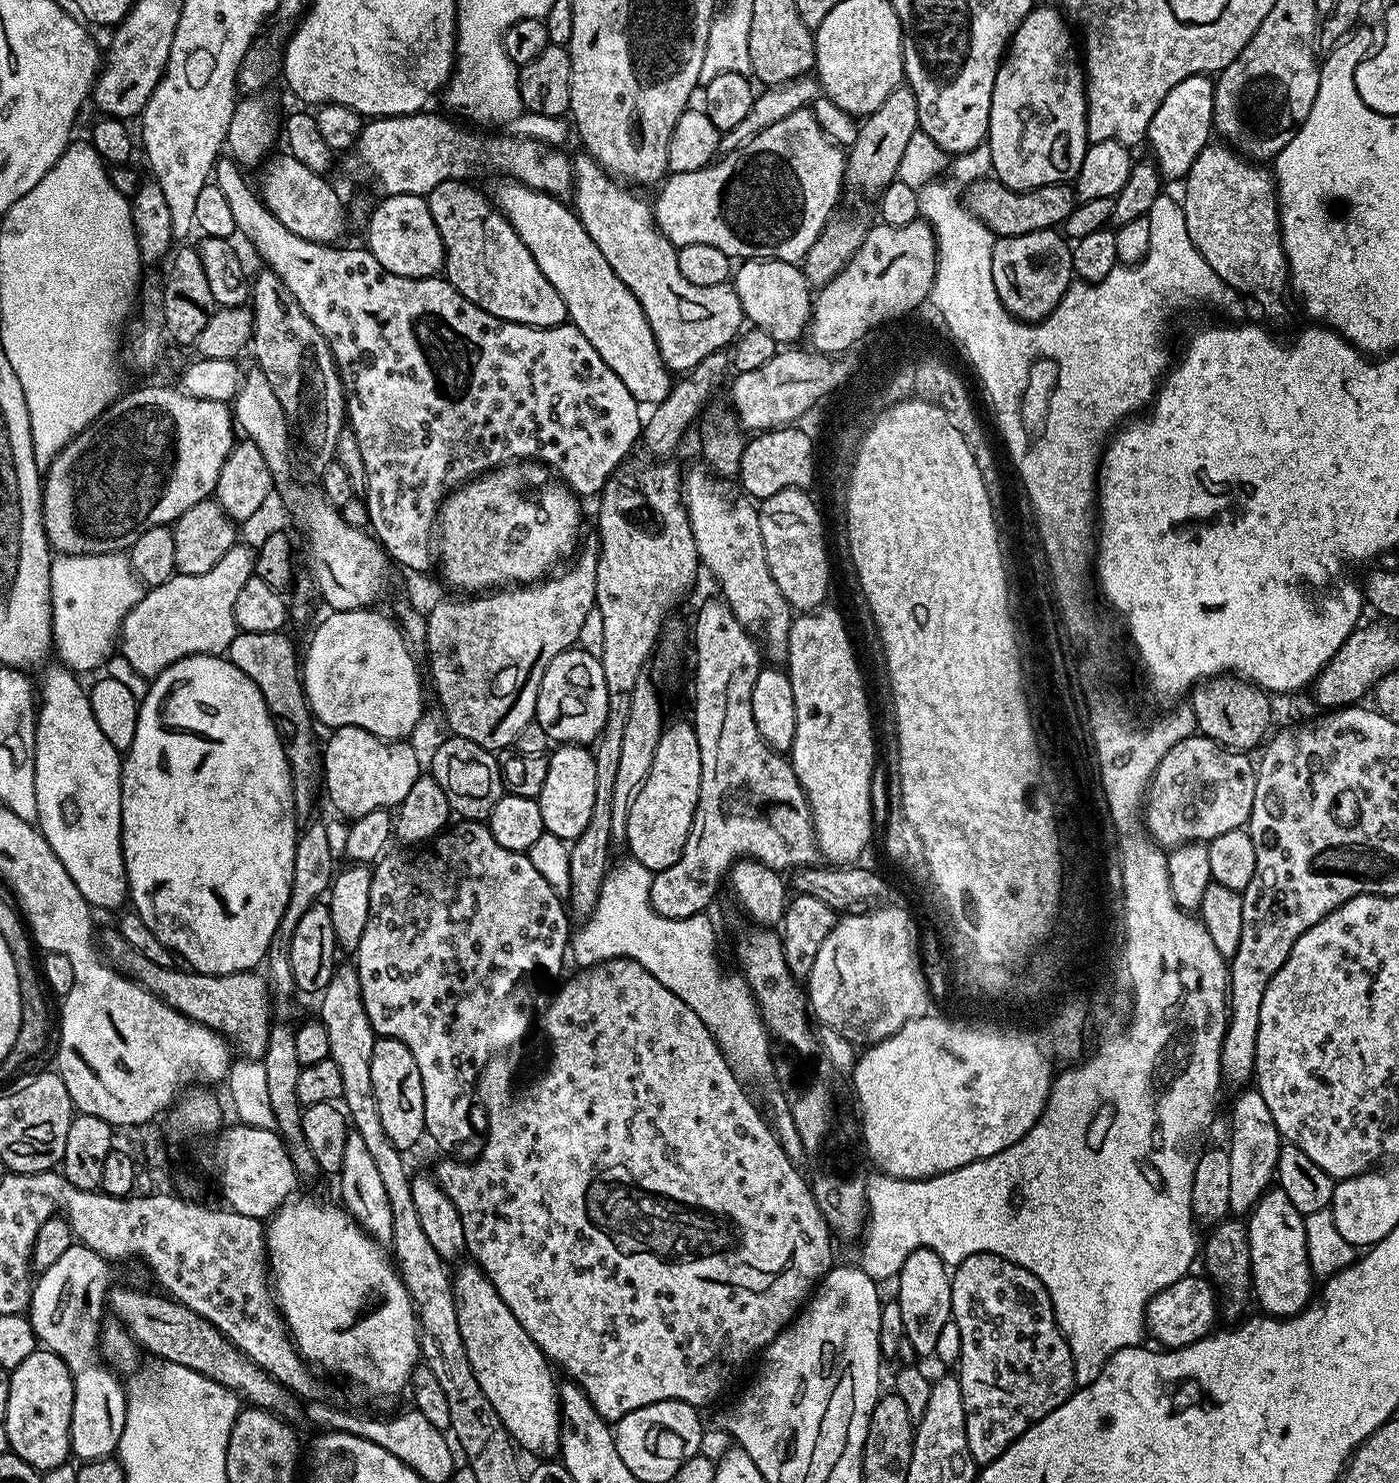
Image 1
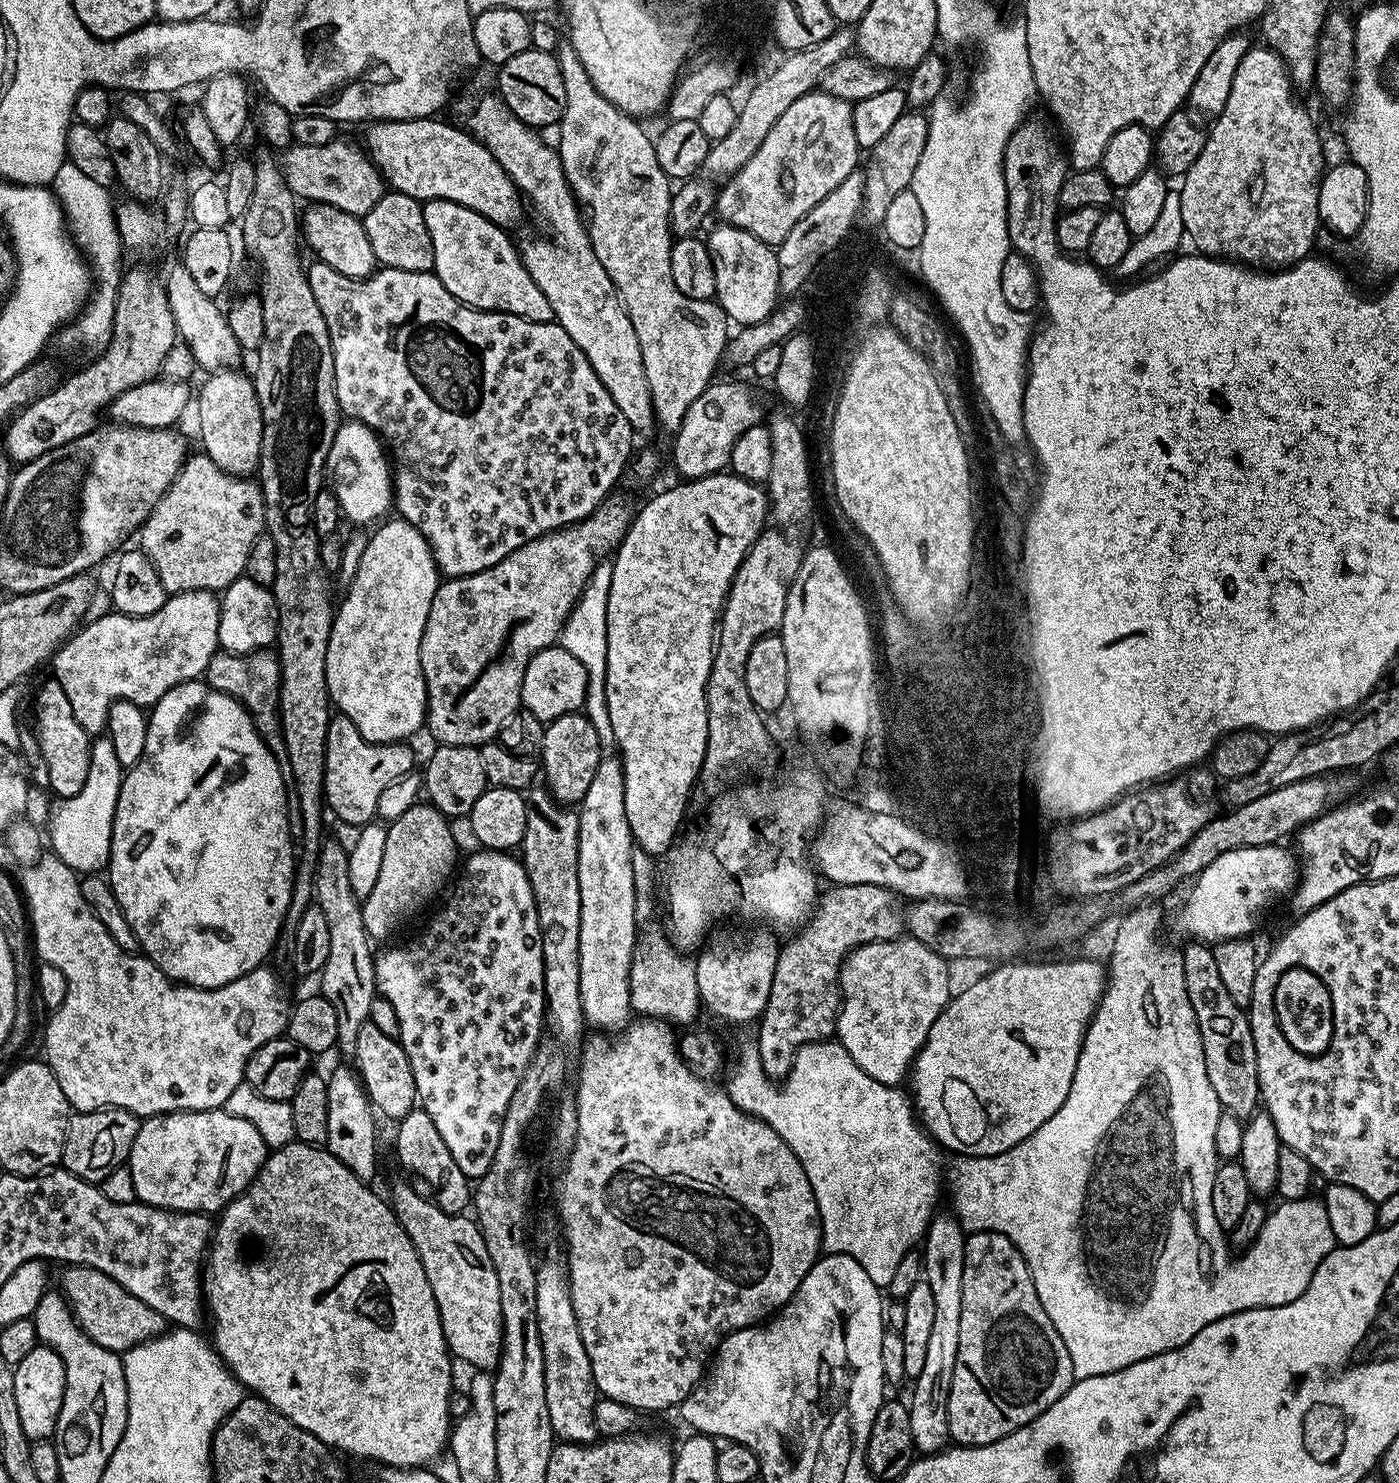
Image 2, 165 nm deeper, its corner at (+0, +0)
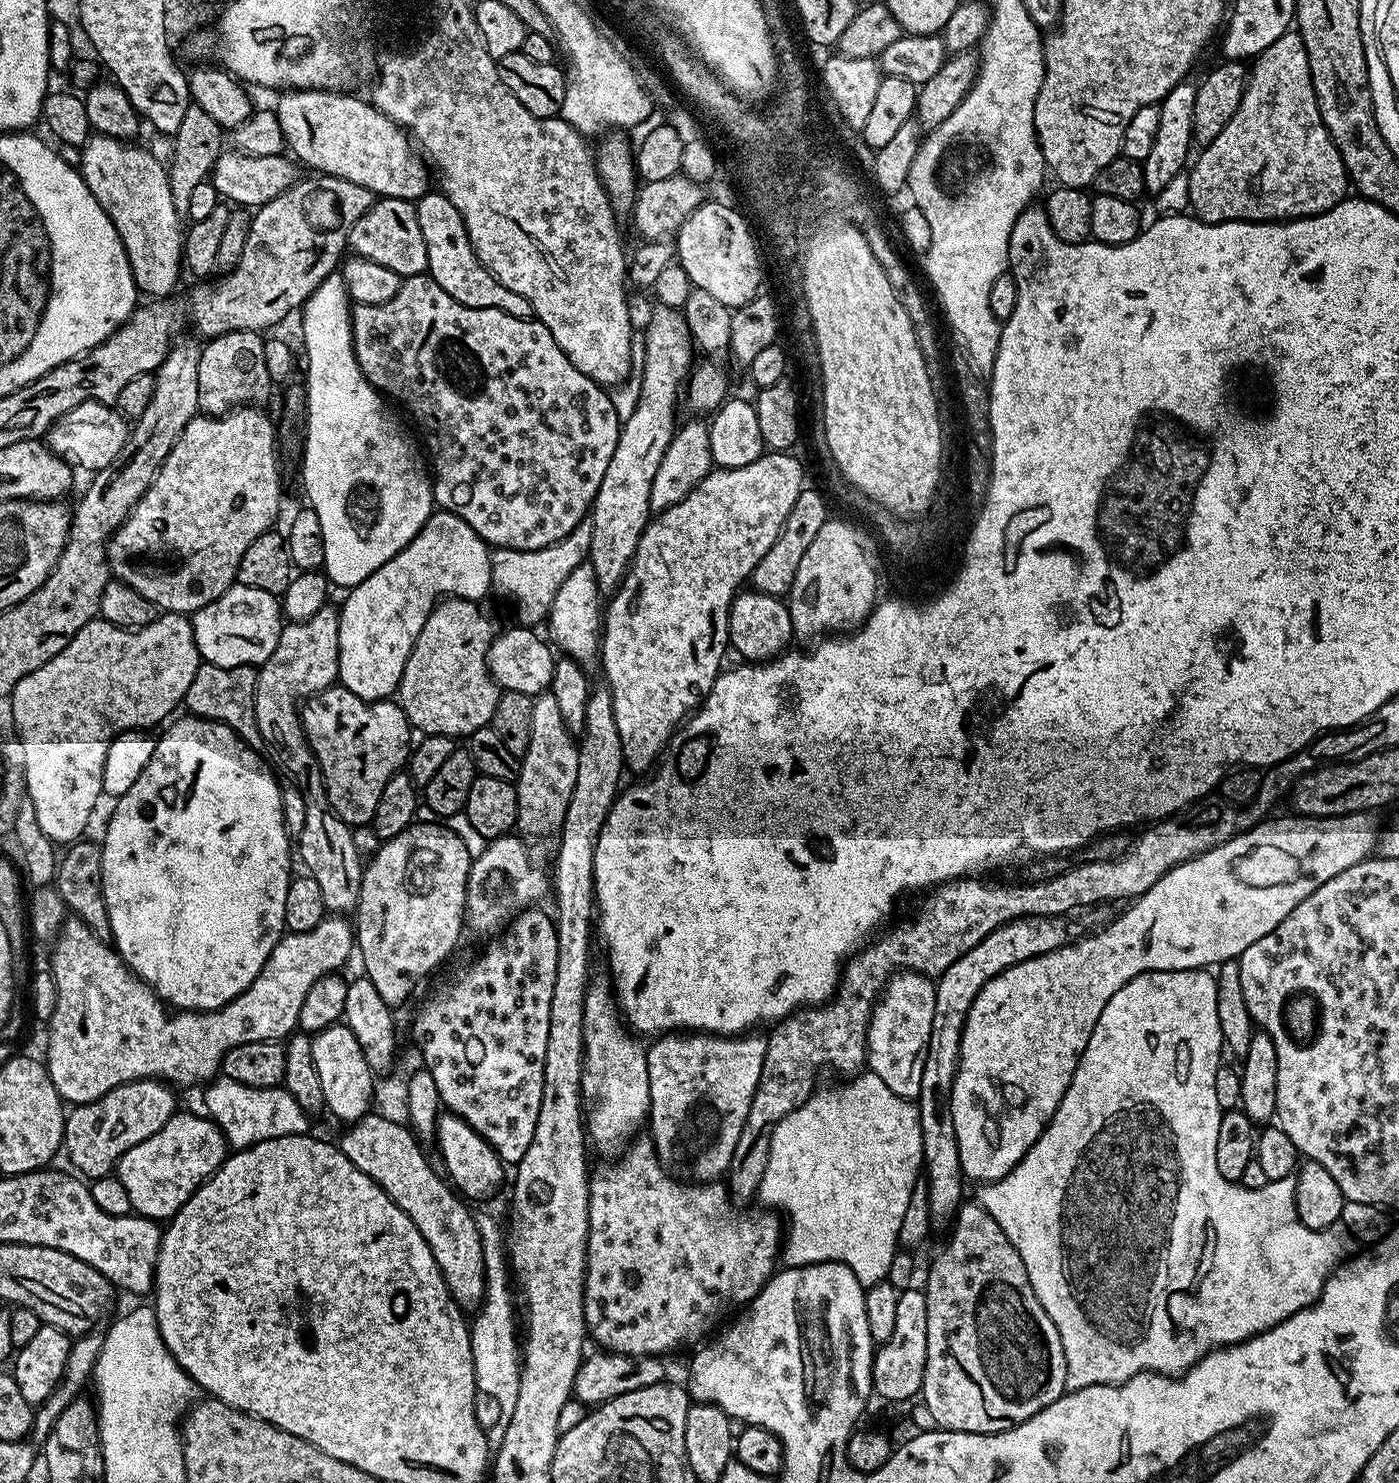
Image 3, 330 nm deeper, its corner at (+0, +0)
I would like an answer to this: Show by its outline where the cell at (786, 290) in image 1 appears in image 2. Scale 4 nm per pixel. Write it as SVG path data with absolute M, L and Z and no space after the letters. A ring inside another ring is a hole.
M721 223L706 236L710 258L714 262L715 299L729 321L737 325L757 324L771 316L781 299L779 290L779 258L773 245L762 242L754 234Z

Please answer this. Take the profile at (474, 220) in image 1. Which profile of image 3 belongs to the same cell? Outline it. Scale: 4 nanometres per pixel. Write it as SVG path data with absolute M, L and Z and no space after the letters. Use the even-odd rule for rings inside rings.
M430 190L419 200L415 201L416 213L418 214L418 226L422 229L422 239L426 242L426 258L428 259L427 275L431 276L446 294L456 296L459 293L460 280L468 287L467 299L472 302L480 296L480 288L485 292L483 303L490 308L502 310L508 316L519 320L533 319L534 313L530 302L510 290L506 286L495 283L488 271L480 265L480 260L474 254L474 250L468 241L466 226L462 222L462 214L454 210L454 202L450 202L439 190Z

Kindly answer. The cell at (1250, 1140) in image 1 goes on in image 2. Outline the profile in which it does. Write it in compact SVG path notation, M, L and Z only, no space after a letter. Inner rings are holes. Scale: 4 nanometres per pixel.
M1189 941L1188 946L1181 949L1183 958L1183 981L1186 982L1186 994L1190 1006L1194 1009L1195 1021L1198 1022L1199 1034L1202 1037L1203 1058L1206 1059L1206 1074L1210 1086L1225 1113L1247 1120L1260 1104L1260 1087L1258 1086L1257 1051L1254 1050L1253 1030L1249 1024L1247 1011L1238 1006L1219 975L1212 948L1203 941Z

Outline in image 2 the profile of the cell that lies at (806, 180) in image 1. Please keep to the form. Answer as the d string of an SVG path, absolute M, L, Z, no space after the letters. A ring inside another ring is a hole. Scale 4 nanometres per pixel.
M813 90L790 102L786 114L774 122L774 130L766 134L762 146L754 150L754 154L742 170L723 181L722 187L715 193L715 215L725 224L732 224L736 228L754 234L762 242L779 246L790 230L793 230L804 215L810 213L820 202L843 180L858 168L858 159L862 150L854 136L854 122L852 121L852 104L842 98L831 96L828 92Z

